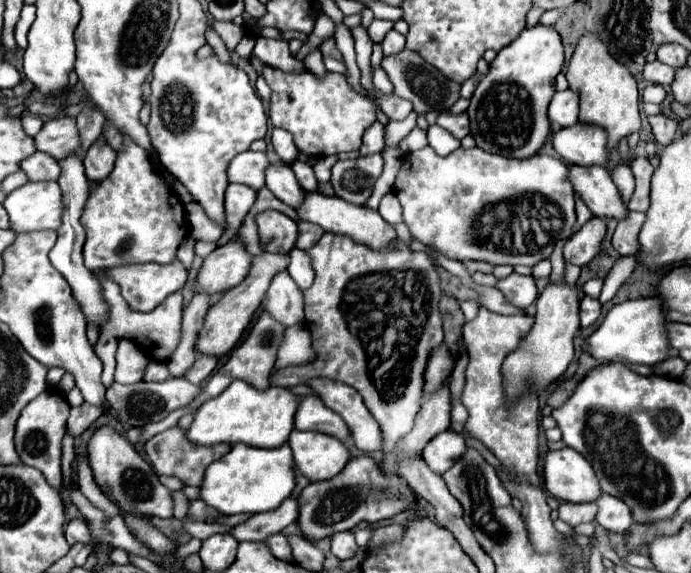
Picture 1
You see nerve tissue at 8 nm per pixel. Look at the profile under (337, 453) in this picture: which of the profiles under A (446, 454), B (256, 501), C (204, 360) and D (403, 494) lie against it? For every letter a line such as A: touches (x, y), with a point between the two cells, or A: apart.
A: apart
B: touches (292, 456)
C: apart
D: touches (334, 475)

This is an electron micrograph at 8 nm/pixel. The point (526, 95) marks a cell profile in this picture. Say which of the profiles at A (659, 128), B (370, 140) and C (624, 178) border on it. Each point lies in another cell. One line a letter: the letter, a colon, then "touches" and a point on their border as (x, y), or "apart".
A: apart
B: apart
C: apart

